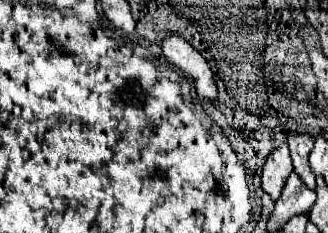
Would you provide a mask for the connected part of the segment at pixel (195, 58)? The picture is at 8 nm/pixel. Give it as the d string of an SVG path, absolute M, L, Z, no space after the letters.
M171 34L161 42L163 48L163 56L167 58L167 62L171 62L173 66L177 66L181 72L185 72L187 76L191 76L195 80L195 88L197 94L201 98L213 100L217 98L217 88L213 82L213 72L209 68L209 62L181 36Z

